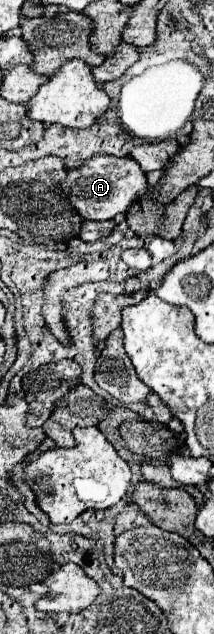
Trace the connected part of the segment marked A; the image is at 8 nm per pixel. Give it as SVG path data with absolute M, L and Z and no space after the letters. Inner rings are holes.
M96 154L84 160L80 168L68 170L60 188L84 220L112 220L116 214L128 210L130 204L146 192L146 186L146 172L132 158Z

